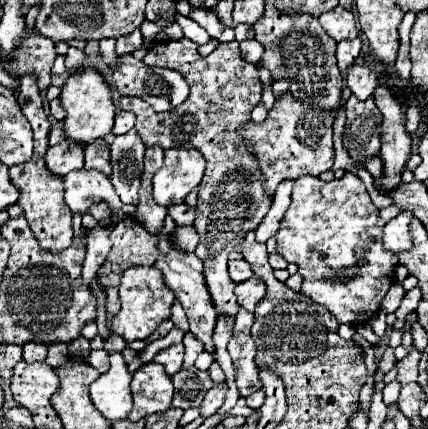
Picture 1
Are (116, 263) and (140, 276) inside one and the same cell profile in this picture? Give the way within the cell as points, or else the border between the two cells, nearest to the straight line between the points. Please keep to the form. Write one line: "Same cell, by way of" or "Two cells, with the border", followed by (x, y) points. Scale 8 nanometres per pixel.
Two cells, with the border (109, 317), (115, 316), (121, 310), (121, 302), (118, 294), (118, 288), (123, 273), (127, 269), (130, 269), (132, 267), (154, 266)

